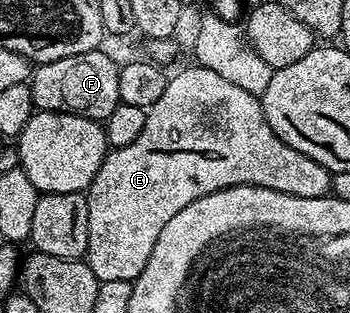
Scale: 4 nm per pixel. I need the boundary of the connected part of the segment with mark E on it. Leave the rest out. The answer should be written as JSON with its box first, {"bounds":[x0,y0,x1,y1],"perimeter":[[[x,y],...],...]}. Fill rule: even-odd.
{"bounds":[86,67,333,281],"perimeter":[[[191,67],[169,75],[166,90],[162,90],[158,102],[146,110],[142,134],[138,134],[130,146],[111,149],[88,188],[90,242],[86,262],[100,281],[136,280],[138,274],[146,270],[150,250],[154,250],[154,242],[158,242],[158,234],[162,234],[166,222],[170,222],[178,210],[206,194],[243,184],[294,194],[298,198],[318,198],[332,191],[333,173],[314,162],[314,158],[306,158],[306,154],[286,146],[286,142],[270,130],[270,122],[266,122],[266,114],[257,97],[214,74],[214,70]]]}

